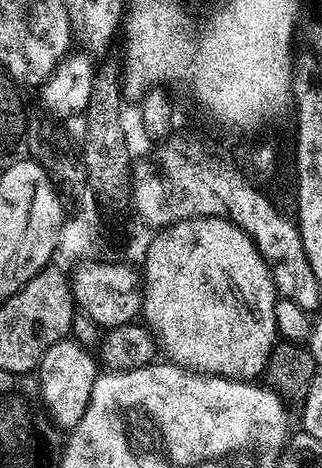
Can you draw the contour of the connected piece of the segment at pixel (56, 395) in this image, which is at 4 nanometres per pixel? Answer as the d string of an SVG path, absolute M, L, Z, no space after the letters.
M70 336L62 338L57 344L53 344L53 348L49 348L49 352L45 352L45 356L39 361L37 367L39 396L43 399L43 405L52 423L60 431L70 432L77 424L81 424L81 416L85 416L85 408L89 408L89 396L93 396L93 384L100 373L96 355L92 351L86 350L81 343L76 342Z

